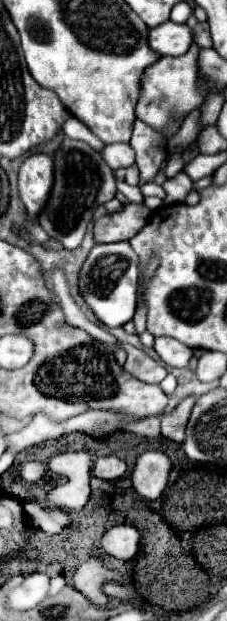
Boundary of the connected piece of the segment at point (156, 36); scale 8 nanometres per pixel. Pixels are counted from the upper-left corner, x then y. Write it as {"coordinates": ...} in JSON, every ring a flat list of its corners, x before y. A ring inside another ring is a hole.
{"coordinates":[[169,20,149,30,147,42,159,56,181,56,187,52,187,46,191,46,193,32,187,24,175,24]]}

